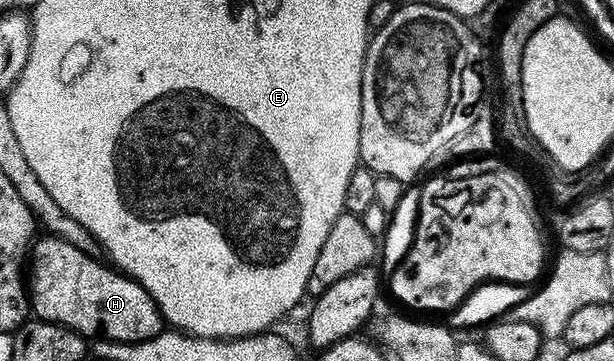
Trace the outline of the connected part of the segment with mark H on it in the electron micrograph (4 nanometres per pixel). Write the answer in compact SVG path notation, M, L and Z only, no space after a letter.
M37 237L30 251L30 273L26 278L31 313L39 321L57 322L59 326L76 330L89 340L145 342L158 336L165 329L166 323L148 289L119 269L111 265L103 266L100 260L99 257L74 248L74 244L66 244L66 240L61 238Z

